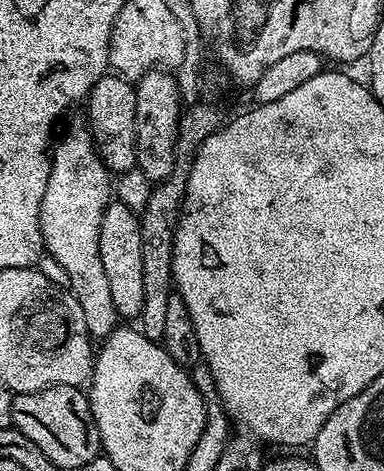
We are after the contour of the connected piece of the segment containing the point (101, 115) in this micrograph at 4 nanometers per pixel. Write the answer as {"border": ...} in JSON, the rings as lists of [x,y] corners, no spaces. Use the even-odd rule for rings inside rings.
{"border":[[[116,73],[102,75],[100,81],[89,92],[87,106],[89,106],[89,119],[87,126],[93,132],[93,143],[97,147],[97,156],[111,173],[120,173],[136,168],[137,165],[137,130],[135,129],[135,97],[137,88],[128,79]]]}

